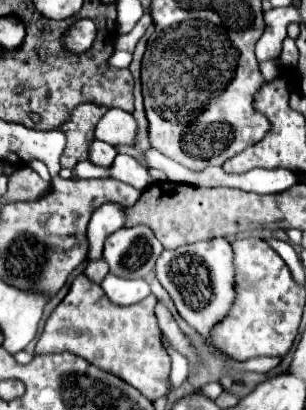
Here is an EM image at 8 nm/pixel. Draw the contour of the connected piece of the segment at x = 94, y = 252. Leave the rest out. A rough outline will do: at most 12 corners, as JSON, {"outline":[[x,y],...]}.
{"outline":[[123,204],[99,206],[89,222],[89,260],[109,234],[125,226]]}

